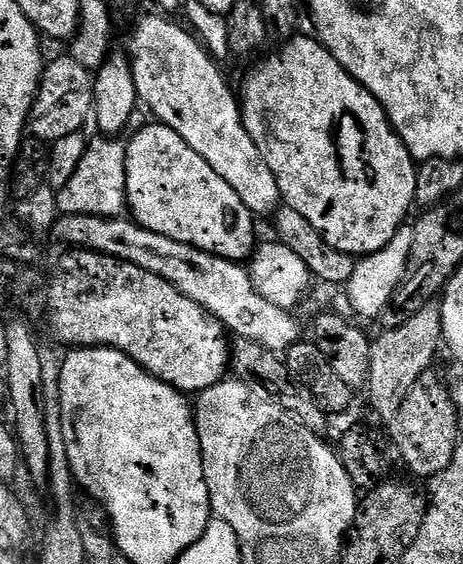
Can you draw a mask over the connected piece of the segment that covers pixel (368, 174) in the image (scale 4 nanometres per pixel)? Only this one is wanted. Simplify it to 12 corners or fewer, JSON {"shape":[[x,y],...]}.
{"shape":[[316,37],[246,76],[241,120],[284,205],[374,254],[418,163]]}

